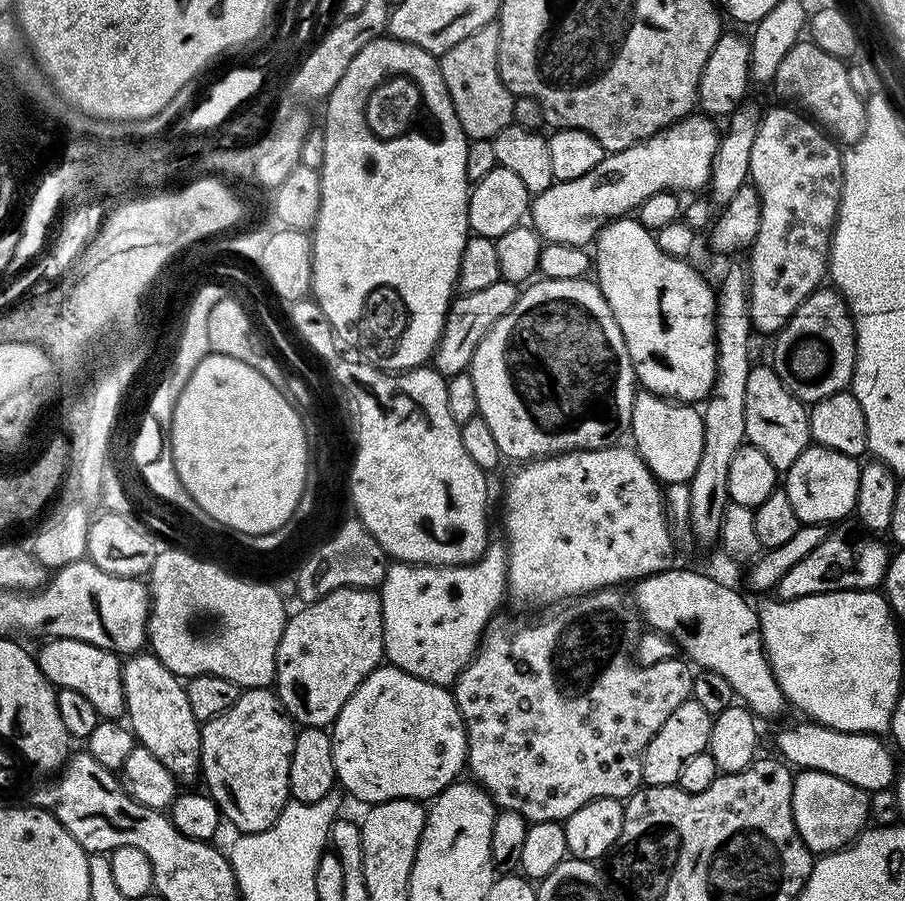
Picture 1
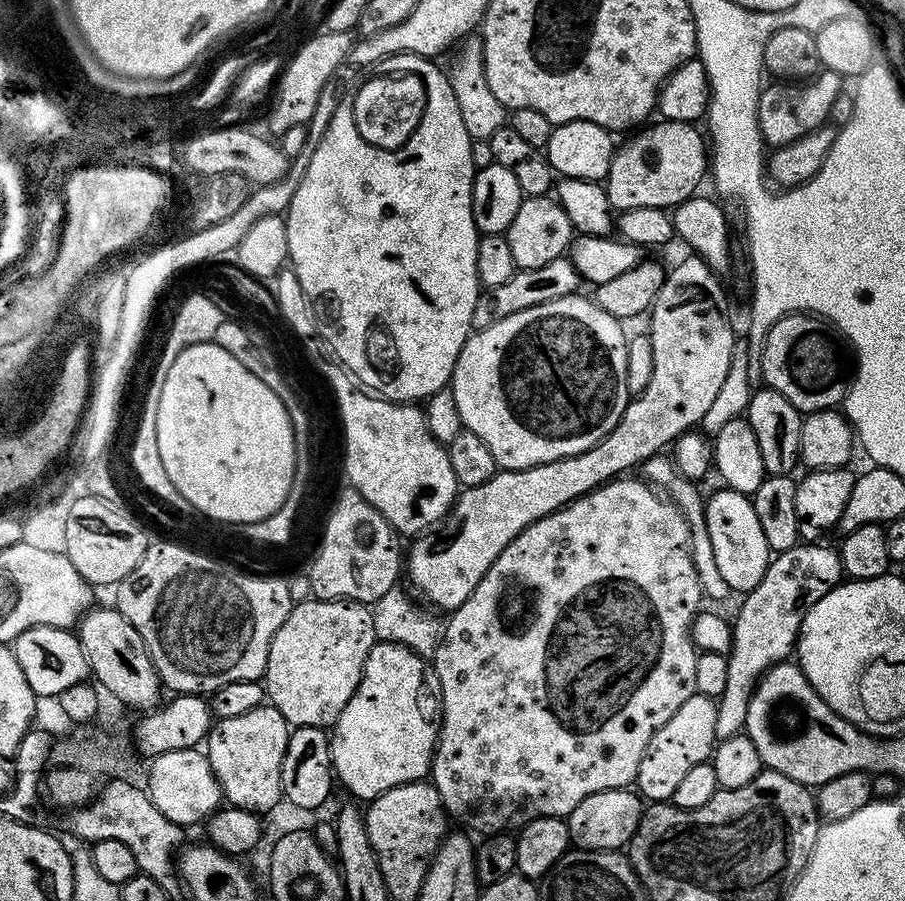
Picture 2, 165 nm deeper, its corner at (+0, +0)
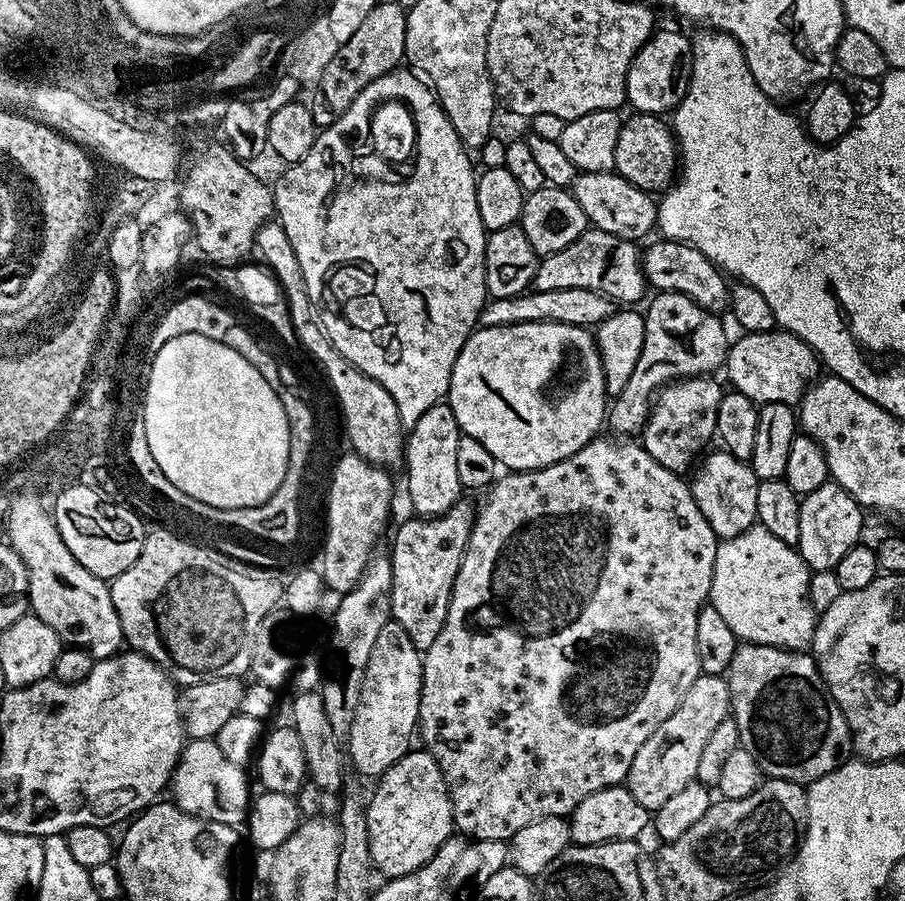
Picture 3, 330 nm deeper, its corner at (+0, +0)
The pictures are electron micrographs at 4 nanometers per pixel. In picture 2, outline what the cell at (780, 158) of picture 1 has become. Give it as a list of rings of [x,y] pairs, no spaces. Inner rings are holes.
[[[824,70],[807,82],[772,83],[776,84],[770,85],[769,88],[767,85],[760,89],[758,122],[765,145],[779,146],[802,138],[813,132],[815,128],[825,127],[827,120],[824,119],[831,114],[832,107],[835,106],[836,99],[840,96],[842,77],[837,72]]]

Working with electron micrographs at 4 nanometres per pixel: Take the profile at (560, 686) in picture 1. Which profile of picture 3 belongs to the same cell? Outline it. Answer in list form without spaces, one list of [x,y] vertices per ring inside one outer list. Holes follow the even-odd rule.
[[[594,438],[589,444],[582,446],[582,450],[570,454],[570,458],[559,460],[545,468],[533,468],[531,472],[513,471],[511,474],[501,475],[496,483],[487,489],[486,495],[488,497],[485,498],[484,505],[479,505],[476,523],[472,525],[472,533],[458,570],[458,578],[454,582],[446,622],[442,626],[438,638],[434,638],[434,646],[430,646],[422,656],[424,685],[420,695],[418,736],[419,739],[424,739],[423,747],[431,756],[435,757],[444,774],[444,780],[448,784],[448,793],[452,799],[452,822],[455,831],[457,833],[465,832],[472,840],[511,841],[512,836],[518,834],[518,830],[522,830],[522,826],[530,826],[530,822],[541,820],[547,816],[571,817],[578,802],[582,802],[582,798],[586,798],[603,788],[623,785],[628,779],[630,766],[634,766],[634,757],[638,754],[638,750],[642,750],[646,738],[650,738],[650,734],[654,734],[654,730],[658,730],[658,726],[662,726],[662,722],[666,722],[666,718],[670,718],[670,714],[674,714],[674,710],[678,710],[682,698],[686,698],[686,690],[690,690],[690,686],[694,686],[694,682],[702,674],[698,662],[696,631],[698,630],[698,614],[709,603],[712,595],[712,575],[714,574],[714,562],[718,547],[716,534],[699,510],[697,502],[692,497],[689,481],[683,475],[666,470],[666,466],[654,462],[654,458],[650,458],[650,454],[646,454],[643,443],[621,442],[616,438],[611,438],[612,440],[600,439]]]

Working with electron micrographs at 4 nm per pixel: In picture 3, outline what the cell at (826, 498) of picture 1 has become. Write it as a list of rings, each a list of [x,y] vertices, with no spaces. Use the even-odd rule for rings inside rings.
[[[829,482],[810,490],[800,502],[800,526],[796,548],[804,564],[813,573],[831,573],[838,562],[854,545],[861,543],[860,531],[864,528],[865,509],[842,486]]]

